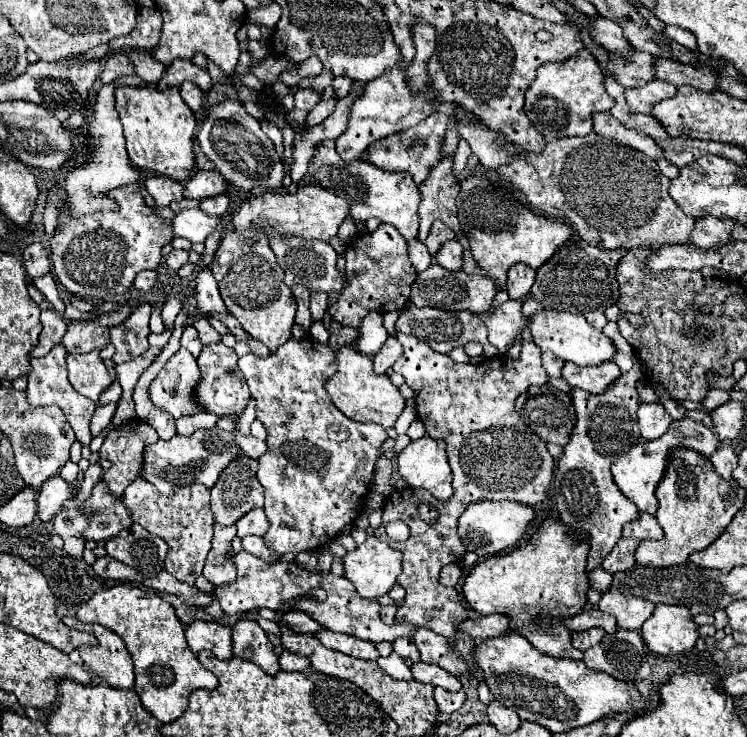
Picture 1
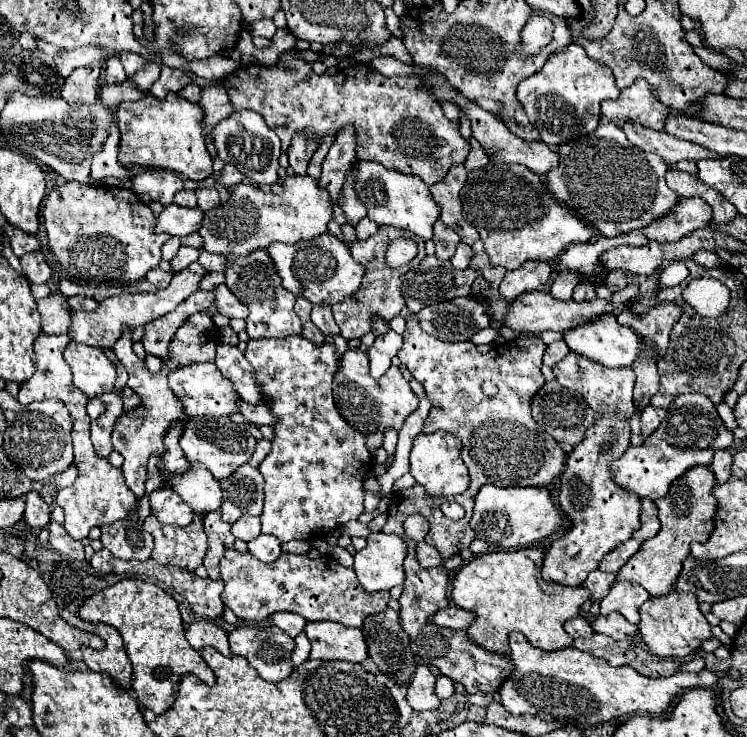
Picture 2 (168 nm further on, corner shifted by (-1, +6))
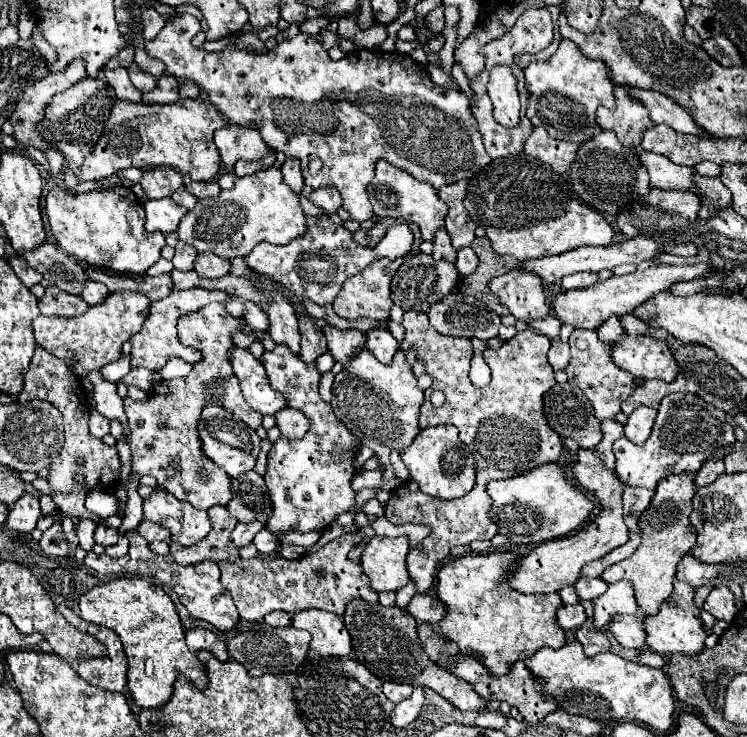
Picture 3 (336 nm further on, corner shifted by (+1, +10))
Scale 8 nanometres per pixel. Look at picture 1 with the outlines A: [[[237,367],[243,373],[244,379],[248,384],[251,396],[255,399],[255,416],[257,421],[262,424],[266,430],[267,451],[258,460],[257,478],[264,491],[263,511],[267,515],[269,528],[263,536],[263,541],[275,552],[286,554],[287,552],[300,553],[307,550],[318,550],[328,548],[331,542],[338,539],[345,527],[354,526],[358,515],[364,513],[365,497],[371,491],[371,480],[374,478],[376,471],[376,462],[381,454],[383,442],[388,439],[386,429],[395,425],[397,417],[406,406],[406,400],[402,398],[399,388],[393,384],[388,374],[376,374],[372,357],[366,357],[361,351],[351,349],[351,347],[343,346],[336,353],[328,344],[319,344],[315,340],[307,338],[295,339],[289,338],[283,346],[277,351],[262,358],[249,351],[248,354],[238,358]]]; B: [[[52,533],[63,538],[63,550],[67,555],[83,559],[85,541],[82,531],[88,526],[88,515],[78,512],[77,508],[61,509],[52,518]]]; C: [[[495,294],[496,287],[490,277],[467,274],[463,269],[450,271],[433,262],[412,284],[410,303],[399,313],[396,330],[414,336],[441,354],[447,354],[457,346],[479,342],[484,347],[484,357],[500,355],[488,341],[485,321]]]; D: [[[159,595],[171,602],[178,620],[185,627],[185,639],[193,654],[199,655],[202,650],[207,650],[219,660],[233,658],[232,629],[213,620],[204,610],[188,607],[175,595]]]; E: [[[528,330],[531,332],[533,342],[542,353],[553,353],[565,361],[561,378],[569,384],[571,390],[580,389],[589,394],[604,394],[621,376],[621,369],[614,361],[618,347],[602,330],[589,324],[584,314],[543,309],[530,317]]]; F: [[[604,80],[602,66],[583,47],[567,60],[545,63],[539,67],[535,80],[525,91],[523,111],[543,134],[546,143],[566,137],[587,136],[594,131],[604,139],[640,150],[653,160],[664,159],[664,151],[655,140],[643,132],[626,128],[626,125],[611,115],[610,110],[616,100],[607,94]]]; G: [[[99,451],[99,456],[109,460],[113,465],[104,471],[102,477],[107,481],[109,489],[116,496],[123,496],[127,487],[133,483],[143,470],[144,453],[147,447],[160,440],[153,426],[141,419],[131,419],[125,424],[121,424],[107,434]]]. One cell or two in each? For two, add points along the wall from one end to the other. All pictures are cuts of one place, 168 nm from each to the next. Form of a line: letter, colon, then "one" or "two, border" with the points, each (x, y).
A: two, border (336, 353), (337, 370), (324, 384), (332, 403), (351, 419), (371, 421), (386, 428)
B: one
C: two, border (410, 303), (417, 307), (428, 306), (449, 310), (469, 309), (476, 314), (484, 316)
D: two, border (212, 620), (195, 619), (185, 628)
E: two, border (565, 361), (587, 366), (593, 366), (607, 360), (613, 361)
F: two, border (609, 111), (599, 111), (592, 116), (594, 130)
G: one

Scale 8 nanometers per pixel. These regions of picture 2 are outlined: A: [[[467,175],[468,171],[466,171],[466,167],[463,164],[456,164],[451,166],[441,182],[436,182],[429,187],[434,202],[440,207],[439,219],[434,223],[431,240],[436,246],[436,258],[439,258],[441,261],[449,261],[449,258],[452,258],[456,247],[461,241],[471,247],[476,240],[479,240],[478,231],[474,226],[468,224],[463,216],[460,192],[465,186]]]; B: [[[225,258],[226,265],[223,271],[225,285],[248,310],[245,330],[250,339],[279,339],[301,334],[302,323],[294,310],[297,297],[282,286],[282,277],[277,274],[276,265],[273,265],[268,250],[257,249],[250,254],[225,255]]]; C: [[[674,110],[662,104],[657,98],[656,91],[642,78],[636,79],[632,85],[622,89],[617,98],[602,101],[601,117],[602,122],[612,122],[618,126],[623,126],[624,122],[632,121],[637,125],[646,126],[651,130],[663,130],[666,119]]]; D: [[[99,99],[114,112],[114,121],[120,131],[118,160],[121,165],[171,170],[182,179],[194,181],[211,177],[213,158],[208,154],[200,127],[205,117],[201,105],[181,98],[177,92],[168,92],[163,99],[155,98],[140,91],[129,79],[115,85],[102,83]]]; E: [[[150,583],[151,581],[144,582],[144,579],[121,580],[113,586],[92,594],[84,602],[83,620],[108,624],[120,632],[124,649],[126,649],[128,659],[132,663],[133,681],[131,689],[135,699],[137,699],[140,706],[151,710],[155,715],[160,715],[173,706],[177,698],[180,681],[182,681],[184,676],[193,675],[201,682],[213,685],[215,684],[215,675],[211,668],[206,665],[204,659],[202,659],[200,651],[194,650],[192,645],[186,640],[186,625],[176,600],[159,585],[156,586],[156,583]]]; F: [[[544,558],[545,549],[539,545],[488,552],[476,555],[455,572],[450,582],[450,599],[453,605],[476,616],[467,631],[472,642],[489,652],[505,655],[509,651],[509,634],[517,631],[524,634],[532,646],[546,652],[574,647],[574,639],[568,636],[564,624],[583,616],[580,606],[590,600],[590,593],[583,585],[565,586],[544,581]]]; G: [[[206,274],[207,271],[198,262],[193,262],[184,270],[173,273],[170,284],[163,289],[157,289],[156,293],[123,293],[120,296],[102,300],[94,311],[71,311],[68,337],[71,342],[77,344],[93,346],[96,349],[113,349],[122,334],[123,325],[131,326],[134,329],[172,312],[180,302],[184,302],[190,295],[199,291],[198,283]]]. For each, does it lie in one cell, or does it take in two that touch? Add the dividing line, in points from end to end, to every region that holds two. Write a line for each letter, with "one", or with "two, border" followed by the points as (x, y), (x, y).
A: two, border (438, 219), (447, 225), (460, 241)
B: one
C: one
D: two, border (146, 92), (138, 99), (123, 101), (114, 112)
E: one
F: one
G: one

